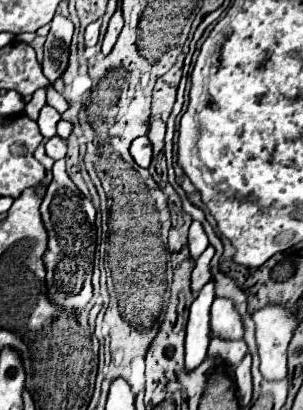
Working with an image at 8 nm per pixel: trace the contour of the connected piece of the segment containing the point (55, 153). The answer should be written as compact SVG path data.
M54 135L52 139L48 139L44 147L46 147L46 153L48 153L52 159L62 159L67 153L67 143L58 135Z

